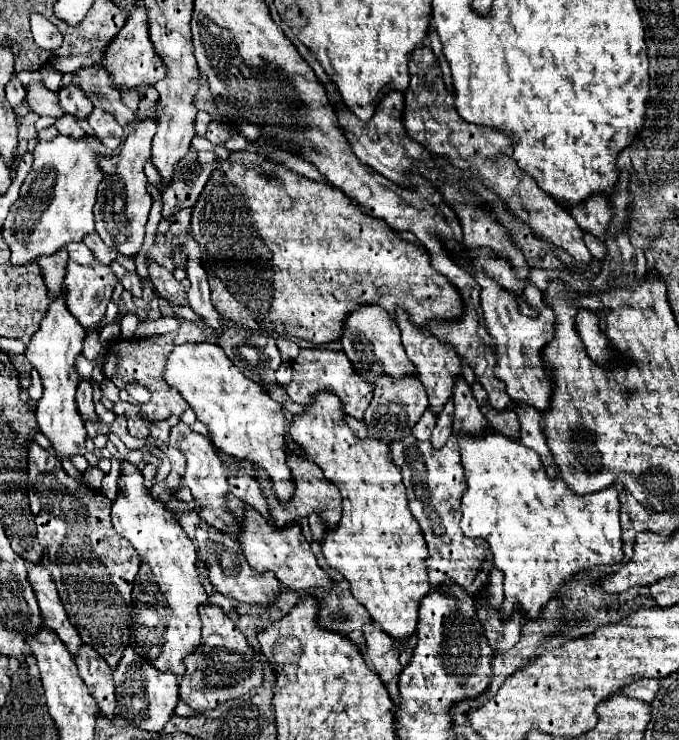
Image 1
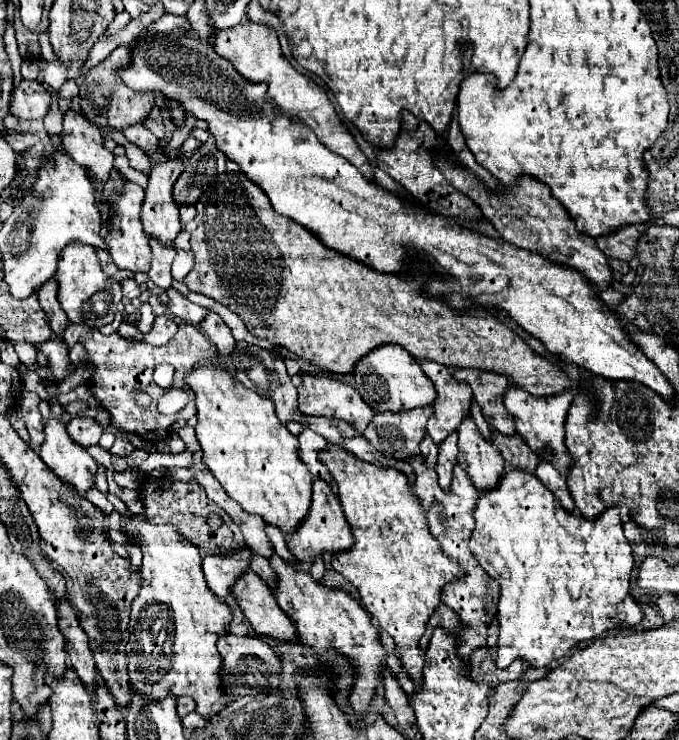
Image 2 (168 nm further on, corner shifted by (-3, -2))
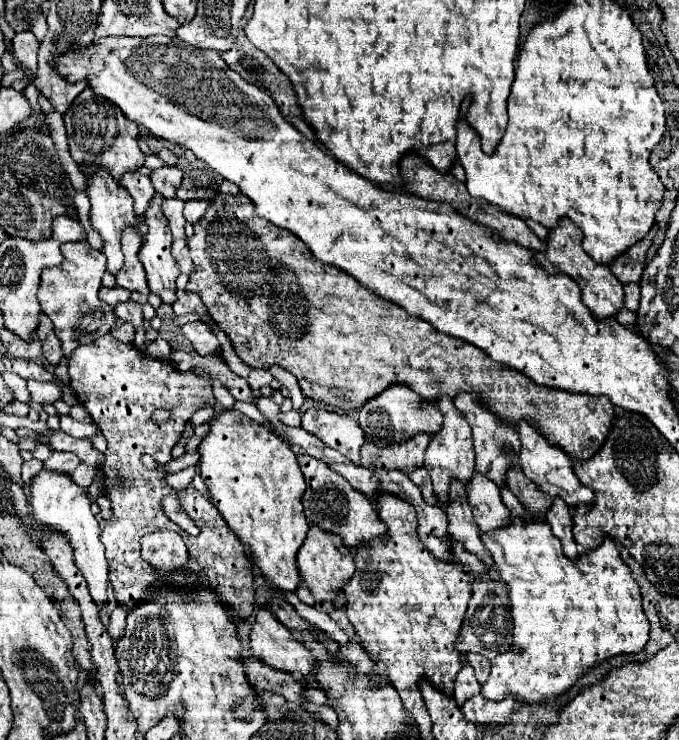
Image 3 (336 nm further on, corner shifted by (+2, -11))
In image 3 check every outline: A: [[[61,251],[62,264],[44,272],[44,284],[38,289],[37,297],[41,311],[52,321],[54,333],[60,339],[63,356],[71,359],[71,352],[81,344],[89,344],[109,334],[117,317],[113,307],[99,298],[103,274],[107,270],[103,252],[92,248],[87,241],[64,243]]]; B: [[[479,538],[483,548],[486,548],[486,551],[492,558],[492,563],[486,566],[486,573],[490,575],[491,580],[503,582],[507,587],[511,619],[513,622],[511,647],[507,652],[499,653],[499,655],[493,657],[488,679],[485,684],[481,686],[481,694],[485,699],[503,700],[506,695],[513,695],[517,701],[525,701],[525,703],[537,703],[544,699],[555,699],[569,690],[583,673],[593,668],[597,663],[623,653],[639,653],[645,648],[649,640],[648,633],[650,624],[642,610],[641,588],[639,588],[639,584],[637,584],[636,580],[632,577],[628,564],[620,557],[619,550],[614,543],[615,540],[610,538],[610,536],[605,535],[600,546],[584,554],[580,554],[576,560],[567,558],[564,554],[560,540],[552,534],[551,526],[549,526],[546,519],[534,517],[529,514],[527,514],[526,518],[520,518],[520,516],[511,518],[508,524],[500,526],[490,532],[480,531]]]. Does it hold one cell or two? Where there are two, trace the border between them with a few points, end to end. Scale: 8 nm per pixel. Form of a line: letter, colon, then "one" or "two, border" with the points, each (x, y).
A: one
B: one

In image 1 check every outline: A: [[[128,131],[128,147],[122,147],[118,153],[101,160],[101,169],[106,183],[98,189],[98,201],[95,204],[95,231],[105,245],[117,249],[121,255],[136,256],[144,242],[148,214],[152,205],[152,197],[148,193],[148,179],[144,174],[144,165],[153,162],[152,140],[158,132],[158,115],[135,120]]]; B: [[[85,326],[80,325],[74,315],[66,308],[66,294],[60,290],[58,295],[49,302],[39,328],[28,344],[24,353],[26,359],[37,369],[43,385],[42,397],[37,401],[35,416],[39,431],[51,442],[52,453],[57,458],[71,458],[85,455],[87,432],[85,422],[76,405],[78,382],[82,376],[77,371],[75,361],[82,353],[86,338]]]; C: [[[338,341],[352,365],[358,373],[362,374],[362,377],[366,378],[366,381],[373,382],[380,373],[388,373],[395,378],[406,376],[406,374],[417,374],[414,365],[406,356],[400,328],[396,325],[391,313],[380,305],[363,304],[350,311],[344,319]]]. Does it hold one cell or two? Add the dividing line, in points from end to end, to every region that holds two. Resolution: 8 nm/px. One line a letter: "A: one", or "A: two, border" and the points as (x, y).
A: one
B: one
C: one

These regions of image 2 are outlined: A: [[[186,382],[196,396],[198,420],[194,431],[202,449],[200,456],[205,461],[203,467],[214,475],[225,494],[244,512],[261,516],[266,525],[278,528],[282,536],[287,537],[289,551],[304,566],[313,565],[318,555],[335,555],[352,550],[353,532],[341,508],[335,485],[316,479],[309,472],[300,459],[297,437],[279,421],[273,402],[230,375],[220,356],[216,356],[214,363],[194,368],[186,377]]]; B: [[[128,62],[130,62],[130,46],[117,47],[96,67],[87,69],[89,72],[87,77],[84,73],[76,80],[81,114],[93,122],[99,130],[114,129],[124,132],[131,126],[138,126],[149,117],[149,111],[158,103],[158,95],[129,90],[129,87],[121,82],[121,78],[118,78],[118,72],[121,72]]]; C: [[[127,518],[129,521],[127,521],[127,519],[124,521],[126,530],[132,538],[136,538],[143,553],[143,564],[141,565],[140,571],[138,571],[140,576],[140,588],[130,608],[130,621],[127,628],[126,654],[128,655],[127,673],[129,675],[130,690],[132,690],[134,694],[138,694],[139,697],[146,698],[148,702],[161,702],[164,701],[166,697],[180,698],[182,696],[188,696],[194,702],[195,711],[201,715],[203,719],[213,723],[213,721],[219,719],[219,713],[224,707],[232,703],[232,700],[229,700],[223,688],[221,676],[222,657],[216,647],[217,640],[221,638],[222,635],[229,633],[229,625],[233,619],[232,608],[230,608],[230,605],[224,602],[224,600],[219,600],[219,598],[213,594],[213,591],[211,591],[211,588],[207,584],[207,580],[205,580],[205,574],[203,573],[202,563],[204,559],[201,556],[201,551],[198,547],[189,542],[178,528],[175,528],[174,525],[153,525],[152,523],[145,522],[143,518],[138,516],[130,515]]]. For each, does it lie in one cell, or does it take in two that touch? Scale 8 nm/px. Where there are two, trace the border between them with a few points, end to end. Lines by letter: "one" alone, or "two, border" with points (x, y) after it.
A: two, border (314, 478), (308, 513), (303, 521), (286, 536)
B: one
C: one

